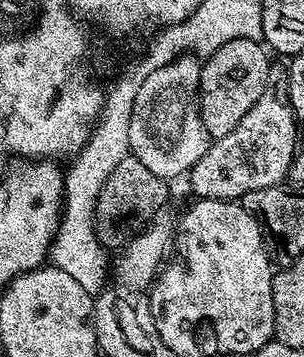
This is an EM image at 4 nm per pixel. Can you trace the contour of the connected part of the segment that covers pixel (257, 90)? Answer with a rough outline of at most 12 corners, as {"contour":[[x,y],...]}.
{"contour":[[257,39],[203,59],[198,105],[209,139],[232,132],[269,85]]}

